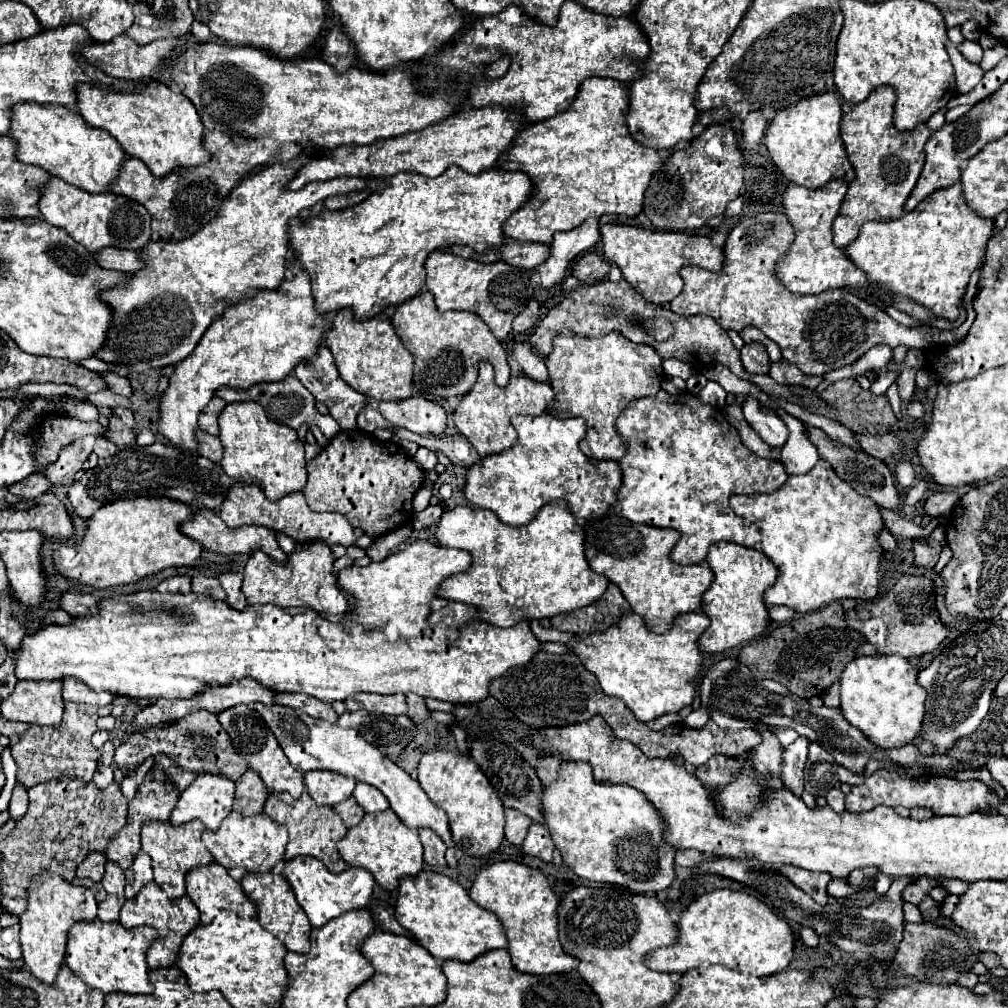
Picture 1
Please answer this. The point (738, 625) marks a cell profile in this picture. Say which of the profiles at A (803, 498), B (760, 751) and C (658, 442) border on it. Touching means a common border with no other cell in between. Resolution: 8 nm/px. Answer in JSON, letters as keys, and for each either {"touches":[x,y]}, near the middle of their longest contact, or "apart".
{"A":{"touches":[776,575]},"B":"apart","C":{"touches":[721,541]}}

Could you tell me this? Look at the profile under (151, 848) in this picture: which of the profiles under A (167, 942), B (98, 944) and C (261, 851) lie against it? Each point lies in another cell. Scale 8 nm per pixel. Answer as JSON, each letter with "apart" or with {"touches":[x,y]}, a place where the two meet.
{"A":{"touches":[165,893]},"B":"apart","C":{"touches":[206,846]}}

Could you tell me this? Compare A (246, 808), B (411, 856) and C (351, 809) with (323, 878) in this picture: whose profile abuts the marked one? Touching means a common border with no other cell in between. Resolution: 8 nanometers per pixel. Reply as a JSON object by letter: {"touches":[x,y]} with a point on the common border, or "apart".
{"A":"apart","B":{"touches":[364,870]},"C":"apart"}

